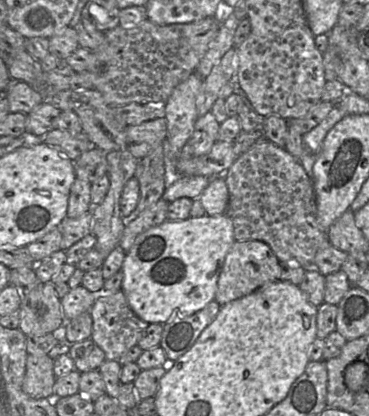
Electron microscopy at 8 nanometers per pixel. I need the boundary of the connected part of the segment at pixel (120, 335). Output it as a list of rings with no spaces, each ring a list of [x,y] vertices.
[[[122,290],[96,294],[90,313],[93,320],[91,338],[104,351],[107,360],[118,360],[123,353],[138,345],[149,325],[134,313]]]

